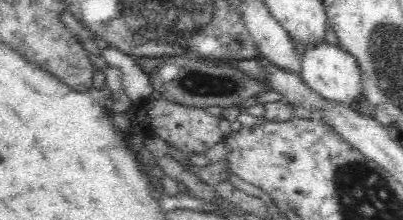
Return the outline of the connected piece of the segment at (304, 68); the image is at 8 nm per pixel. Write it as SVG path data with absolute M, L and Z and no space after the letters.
M323 39L318 43L311 43L301 48L300 61L302 79L312 90L315 90L315 93L347 107L356 106L353 102L362 92L360 68L349 51L345 51L341 45L331 45Z

